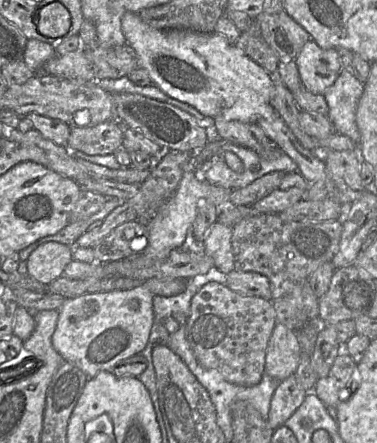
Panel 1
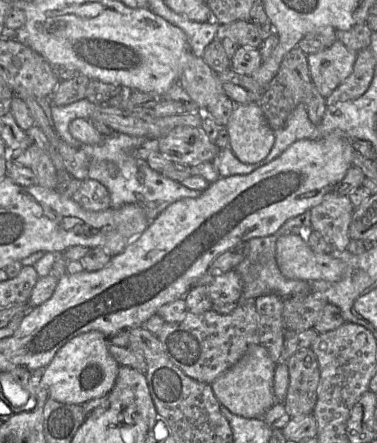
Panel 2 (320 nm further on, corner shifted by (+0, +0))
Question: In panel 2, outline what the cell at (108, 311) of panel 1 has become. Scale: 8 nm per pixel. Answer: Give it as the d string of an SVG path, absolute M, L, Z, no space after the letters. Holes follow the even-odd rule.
M93 330L80 334L65 343L51 362L40 373L41 385L47 390L49 398L66 404L84 404L92 399L106 396L115 385L120 365L109 352L111 338Z

